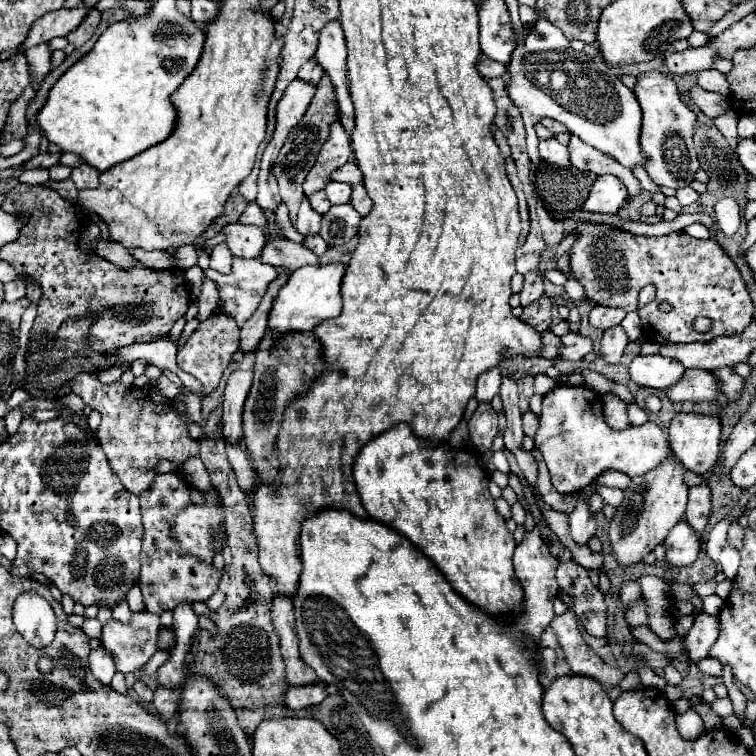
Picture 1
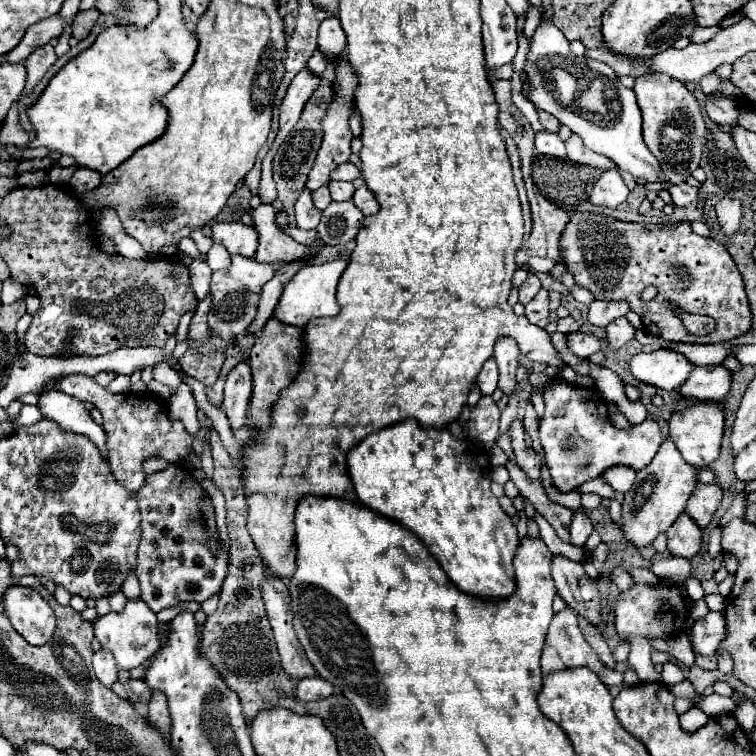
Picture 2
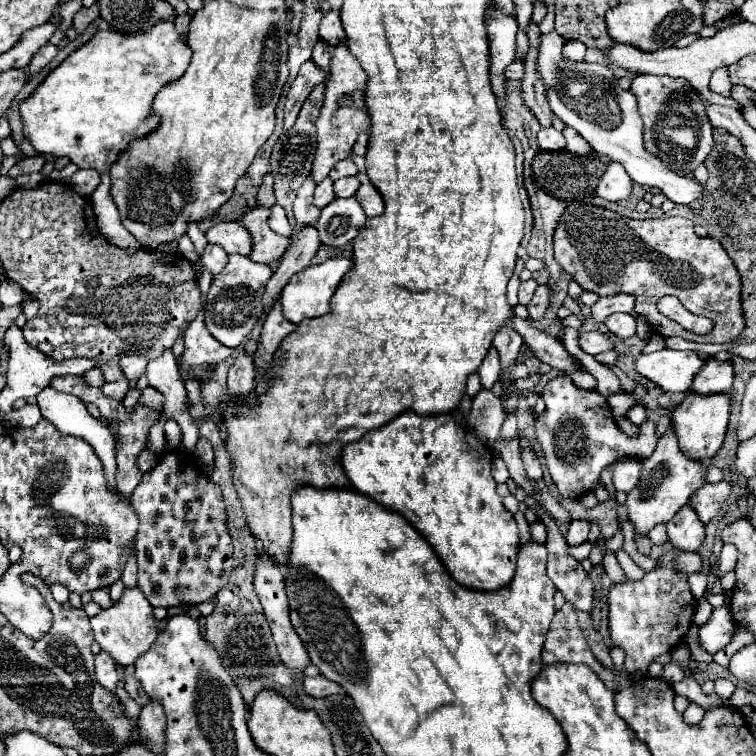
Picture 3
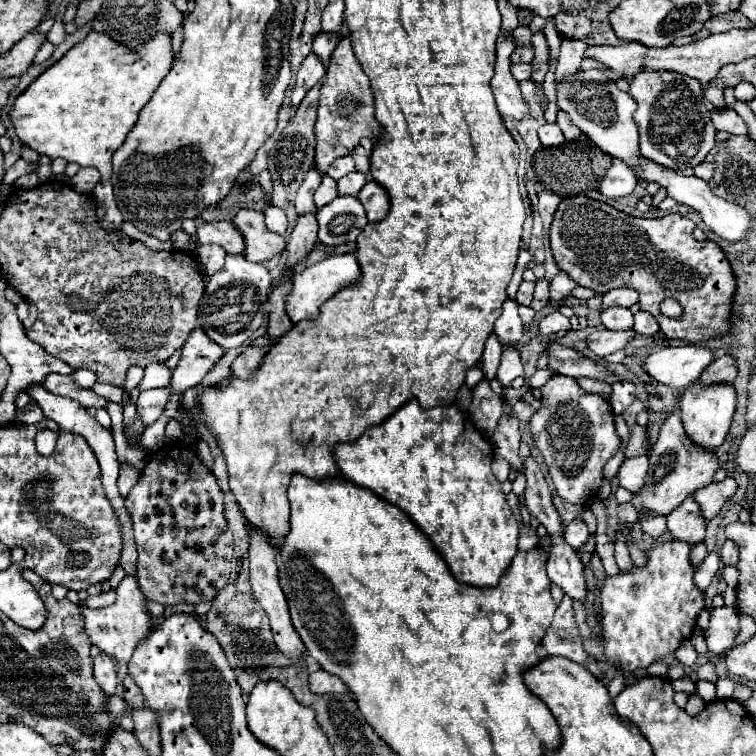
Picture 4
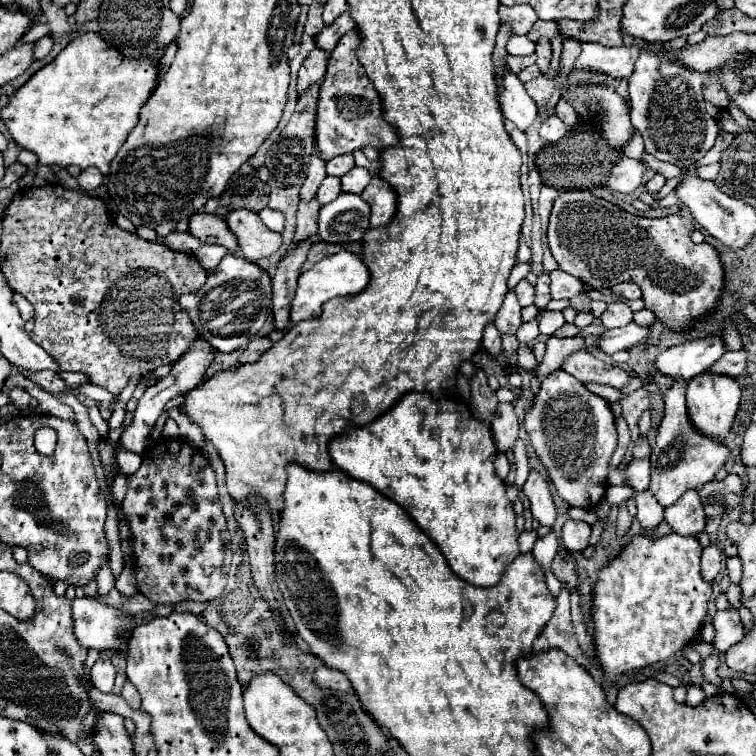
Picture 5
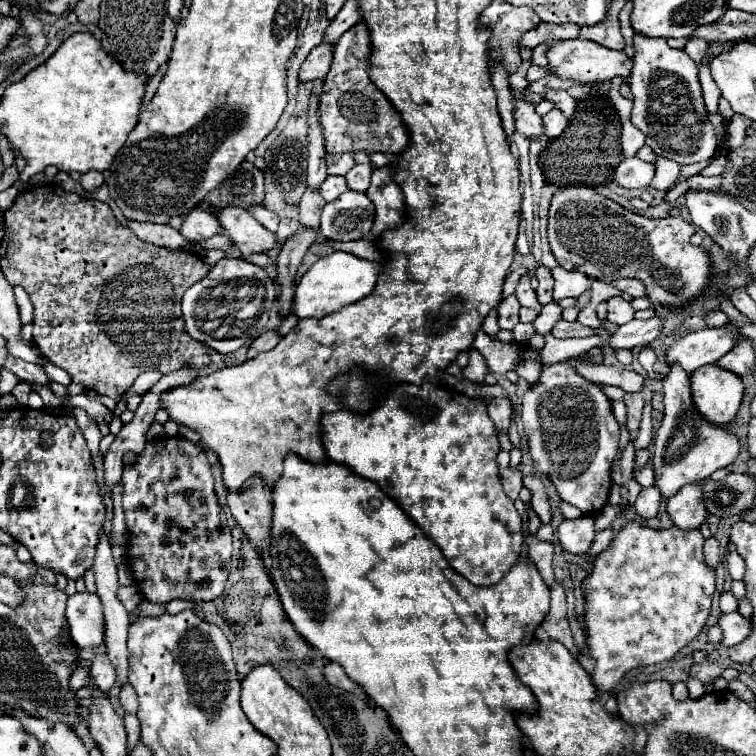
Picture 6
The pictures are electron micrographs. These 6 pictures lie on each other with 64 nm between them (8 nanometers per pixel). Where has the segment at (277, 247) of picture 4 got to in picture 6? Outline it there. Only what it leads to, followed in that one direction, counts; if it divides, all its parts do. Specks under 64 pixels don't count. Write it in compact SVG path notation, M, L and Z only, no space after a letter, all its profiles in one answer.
M226 208L214 214L218 216L226 236L240 248L244 258L256 252L268 252L276 248L276 234L268 232L244 208Z

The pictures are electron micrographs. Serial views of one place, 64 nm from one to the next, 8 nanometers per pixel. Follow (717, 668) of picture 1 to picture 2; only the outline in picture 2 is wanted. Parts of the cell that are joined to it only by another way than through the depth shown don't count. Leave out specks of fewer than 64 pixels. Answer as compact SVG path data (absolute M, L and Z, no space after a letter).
M695 654L695 664L704 670L716 670L717 655L702 656Z

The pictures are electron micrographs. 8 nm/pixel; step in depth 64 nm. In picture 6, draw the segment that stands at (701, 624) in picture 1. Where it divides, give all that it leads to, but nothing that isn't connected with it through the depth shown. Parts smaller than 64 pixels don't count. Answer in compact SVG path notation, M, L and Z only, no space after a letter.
M730 612L730 614L720 614L718 626L722 628L722 640L720 644L730 648L740 644L752 630L750 620L746 620L740 612Z

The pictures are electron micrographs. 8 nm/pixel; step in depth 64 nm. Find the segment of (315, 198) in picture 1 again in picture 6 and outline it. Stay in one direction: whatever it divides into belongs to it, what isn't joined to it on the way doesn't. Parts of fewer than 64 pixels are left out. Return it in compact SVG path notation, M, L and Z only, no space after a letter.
M328 176L324 182L322 182L322 186L320 186L320 194L322 194L322 198L326 200L326 202L332 202L332 200L336 200L342 192L346 192L348 190L348 186L346 186L346 180L344 180L344 176Z

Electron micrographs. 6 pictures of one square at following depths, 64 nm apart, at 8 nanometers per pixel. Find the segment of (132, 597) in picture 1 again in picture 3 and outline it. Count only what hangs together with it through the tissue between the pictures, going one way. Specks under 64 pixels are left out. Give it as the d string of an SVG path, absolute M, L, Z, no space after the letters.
M132 554L128 558L128 564L124 568L124 574L122 574L122 582L124 582L124 588L134 588L136 586L136 556Z

